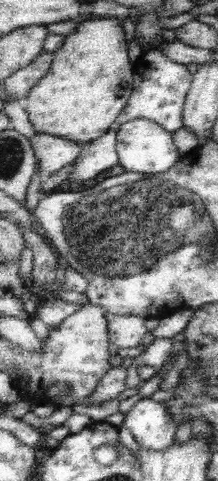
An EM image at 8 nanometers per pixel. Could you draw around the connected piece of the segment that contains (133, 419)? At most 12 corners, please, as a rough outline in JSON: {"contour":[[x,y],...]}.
{"contour":[[148,397],[125,414],[142,449],[167,449],[177,423]]}

